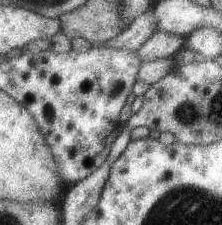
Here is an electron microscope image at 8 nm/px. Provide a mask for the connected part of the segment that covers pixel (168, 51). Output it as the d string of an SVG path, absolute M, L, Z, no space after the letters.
M156 31L142 43L136 55L140 62L176 57L183 51L182 43L184 39L181 36L166 31Z

